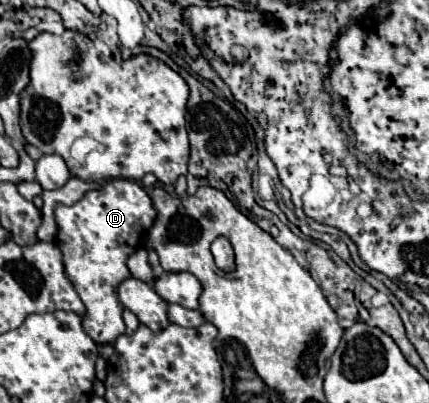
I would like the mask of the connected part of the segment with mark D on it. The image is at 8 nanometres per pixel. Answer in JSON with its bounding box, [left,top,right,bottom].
[53,179,157,345]

